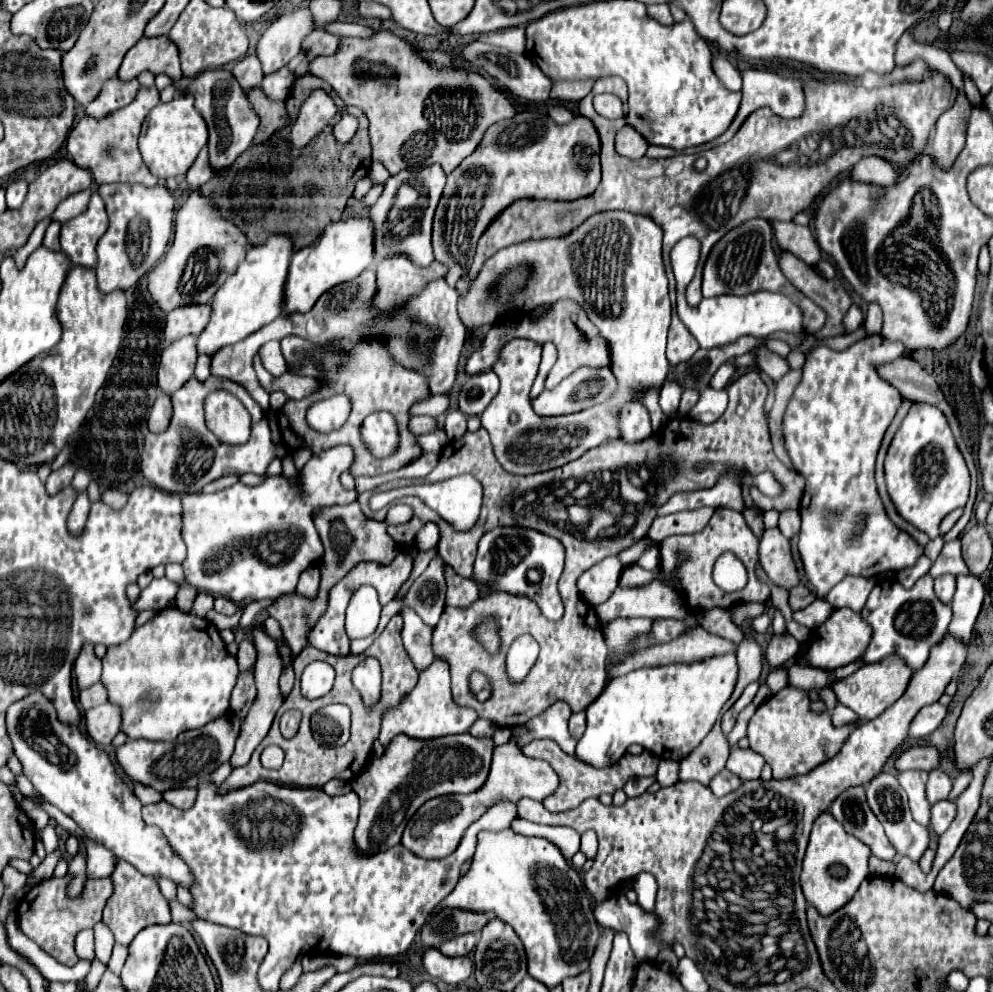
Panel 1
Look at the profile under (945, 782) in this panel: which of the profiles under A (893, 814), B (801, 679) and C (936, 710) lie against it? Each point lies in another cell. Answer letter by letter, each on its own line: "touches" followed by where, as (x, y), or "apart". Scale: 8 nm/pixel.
A: apart
B: apart
C: apart

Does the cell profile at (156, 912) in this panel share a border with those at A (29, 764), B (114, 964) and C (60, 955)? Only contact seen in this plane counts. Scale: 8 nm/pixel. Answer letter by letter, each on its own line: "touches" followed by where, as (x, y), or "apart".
A: touches (134, 867)
B: touches (121, 943)
C: touches (108, 898)

